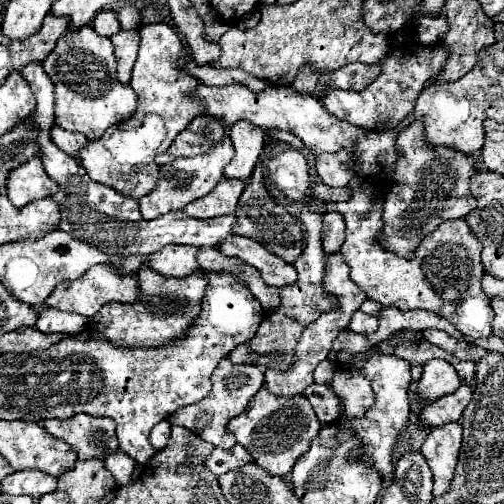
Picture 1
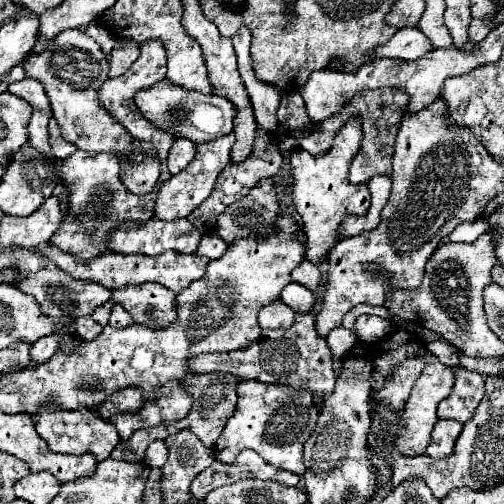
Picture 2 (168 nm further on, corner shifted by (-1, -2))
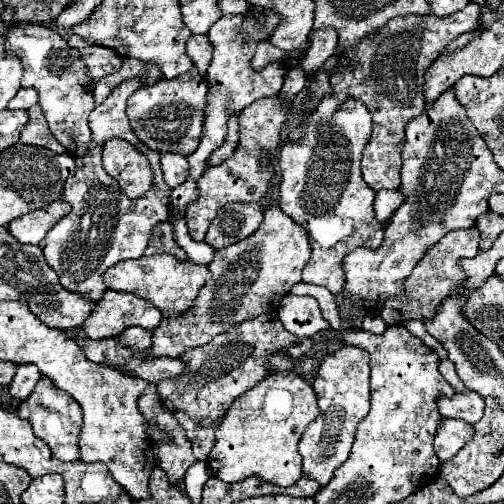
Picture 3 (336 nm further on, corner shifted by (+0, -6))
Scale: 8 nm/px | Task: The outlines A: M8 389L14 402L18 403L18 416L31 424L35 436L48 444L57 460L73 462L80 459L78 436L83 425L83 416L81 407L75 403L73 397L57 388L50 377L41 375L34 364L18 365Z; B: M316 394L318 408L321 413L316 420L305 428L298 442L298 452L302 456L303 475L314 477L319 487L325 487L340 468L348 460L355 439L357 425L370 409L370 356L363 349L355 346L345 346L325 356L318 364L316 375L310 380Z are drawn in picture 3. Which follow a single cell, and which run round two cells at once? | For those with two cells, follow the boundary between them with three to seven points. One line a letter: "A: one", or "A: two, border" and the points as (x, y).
A: two, border (40, 374), (30, 393), (24, 399), (17, 402)
B: one

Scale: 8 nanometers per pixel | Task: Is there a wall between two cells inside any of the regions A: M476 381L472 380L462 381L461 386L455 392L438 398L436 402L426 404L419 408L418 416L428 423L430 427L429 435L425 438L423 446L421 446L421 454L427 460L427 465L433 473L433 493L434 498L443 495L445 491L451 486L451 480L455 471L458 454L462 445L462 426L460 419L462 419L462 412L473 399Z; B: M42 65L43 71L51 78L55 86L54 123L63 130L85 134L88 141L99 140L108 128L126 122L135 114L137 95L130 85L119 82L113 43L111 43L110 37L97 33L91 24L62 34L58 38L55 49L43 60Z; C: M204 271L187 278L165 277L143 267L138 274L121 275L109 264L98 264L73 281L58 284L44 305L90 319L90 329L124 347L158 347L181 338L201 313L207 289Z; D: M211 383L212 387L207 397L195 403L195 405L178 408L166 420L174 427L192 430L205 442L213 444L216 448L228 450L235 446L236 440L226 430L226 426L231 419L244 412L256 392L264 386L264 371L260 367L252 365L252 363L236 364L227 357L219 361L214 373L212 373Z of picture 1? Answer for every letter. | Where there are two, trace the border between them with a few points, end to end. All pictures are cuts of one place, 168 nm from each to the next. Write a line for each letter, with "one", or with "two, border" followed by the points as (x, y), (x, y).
A: two, border (459, 421), (450, 421), (430, 427)
B: one
C: two, border (138, 274), (136, 278), (138, 293), (133, 301), (109, 301), (89, 318)
D: one

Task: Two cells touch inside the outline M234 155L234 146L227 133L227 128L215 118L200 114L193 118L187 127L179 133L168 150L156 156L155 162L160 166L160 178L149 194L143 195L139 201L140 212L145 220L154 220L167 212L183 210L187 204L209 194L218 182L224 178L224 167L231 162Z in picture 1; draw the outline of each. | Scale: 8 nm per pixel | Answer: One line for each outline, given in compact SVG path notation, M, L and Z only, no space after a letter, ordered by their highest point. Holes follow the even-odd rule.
M200 114L176 136L164 154L156 156L155 162L161 168L176 158L192 158L205 154L211 147L215 147L217 142L220 142L225 133L227 133L227 128L222 126L221 122Z
M228 133L223 135L215 147L209 152L192 158L176 158L170 164L161 167L160 178L149 194L143 195L139 201L140 212L145 220L154 220L167 212L183 210L187 204L209 194L218 182L224 178L224 167L231 162L234 146Z

